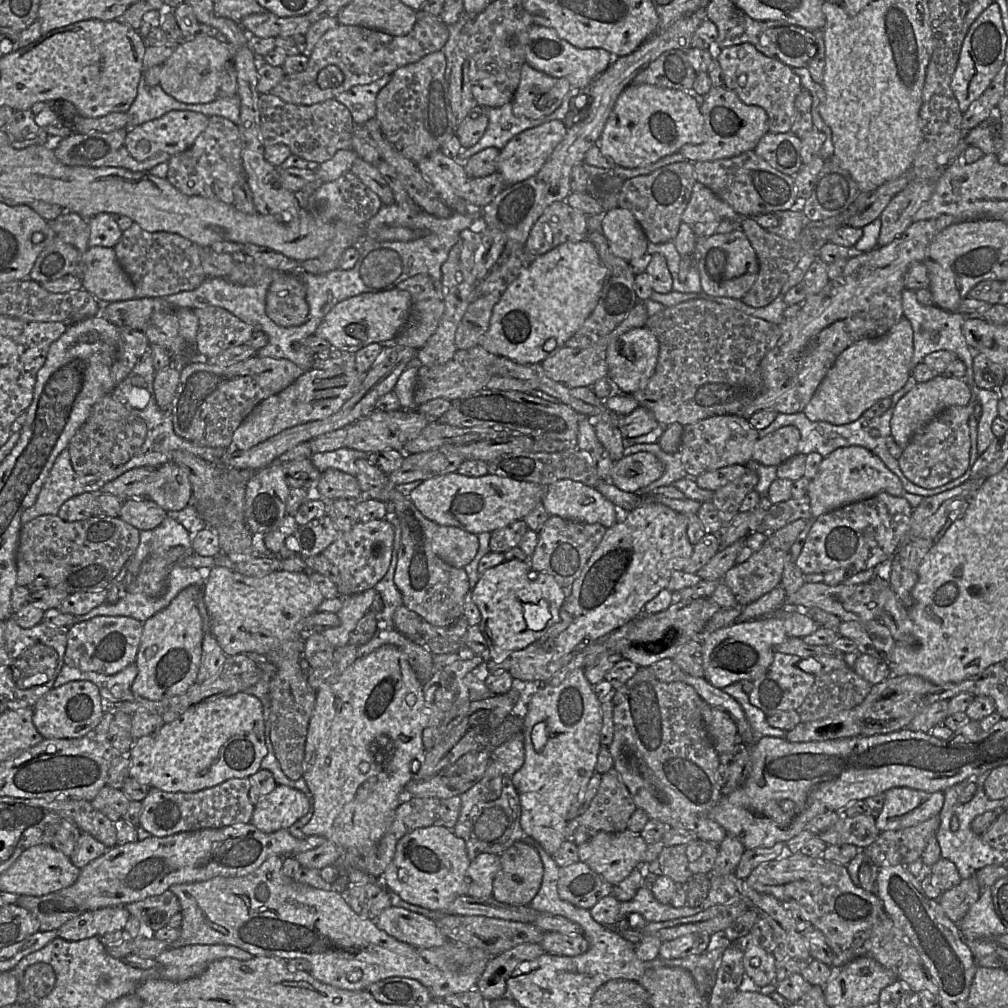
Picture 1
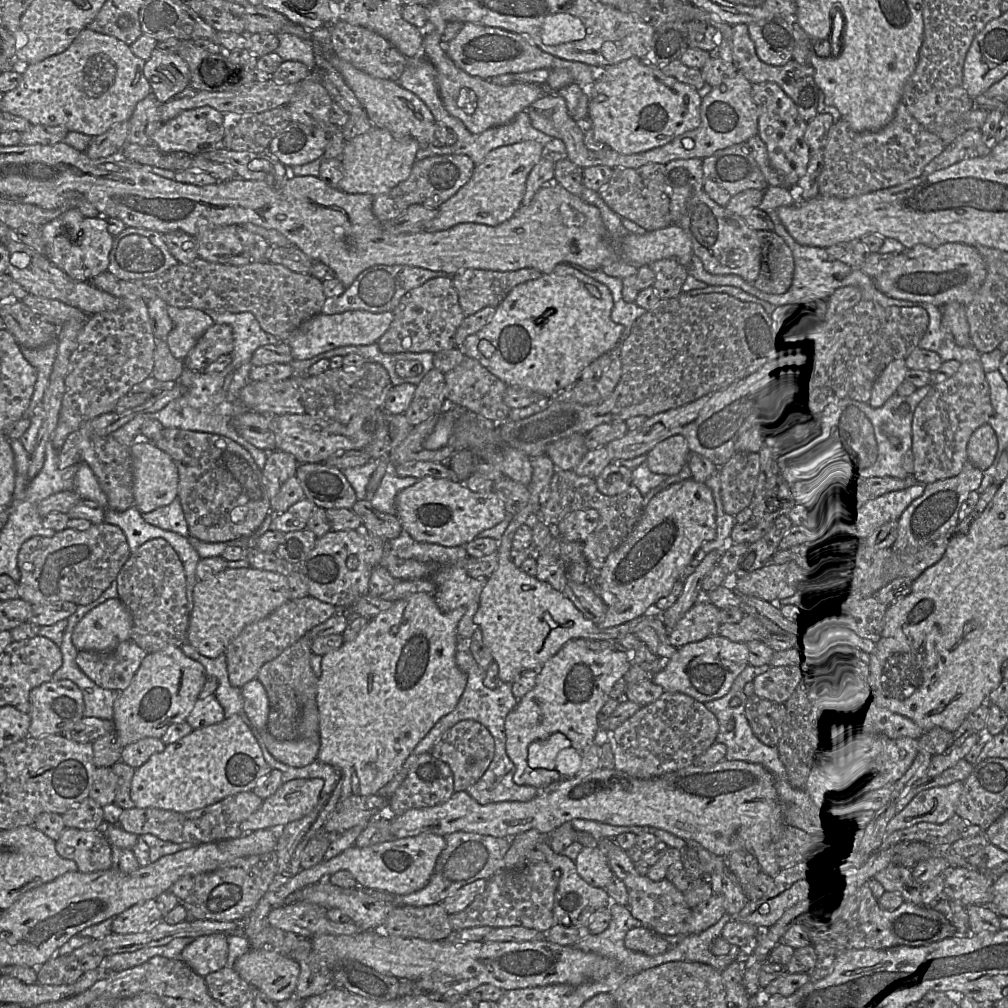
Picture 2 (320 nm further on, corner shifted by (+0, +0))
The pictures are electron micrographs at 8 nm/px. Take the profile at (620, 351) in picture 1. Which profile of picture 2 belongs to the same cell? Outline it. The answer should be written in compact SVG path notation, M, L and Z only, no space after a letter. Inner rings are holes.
M567 263L558 264L550 273L543 274L538 279L530 280L515 286L497 307L493 319L480 331L476 332L473 335L467 336L465 341L458 348L460 348L461 352L465 356L476 359L490 373L503 381L507 386L519 386L522 388L526 388L539 394L545 400L551 400L555 395L572 387L579 380L583 370L587 366L589 366L594 360L596 360L605 353L614 352L619 346L620 342L622 341L624 326L622 324L615 323L611 319L612 308L613 296L606 285L581 273ZM482 339L486 339L493 344L495 350L491 357L485 357L479 351L478 344Z

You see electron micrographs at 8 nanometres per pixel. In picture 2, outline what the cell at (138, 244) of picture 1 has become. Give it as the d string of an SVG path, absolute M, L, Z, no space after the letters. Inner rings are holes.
M126 226L114 237L109 254L108 271L122 280L140 280L156 277L178 263L168 250L164 234L154 230Z

